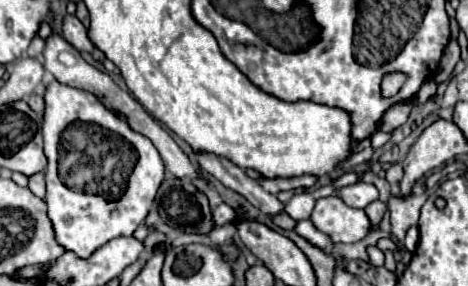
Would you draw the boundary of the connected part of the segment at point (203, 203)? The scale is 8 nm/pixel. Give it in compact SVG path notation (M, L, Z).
M165 178L157 202L161 220L179 232L209 234L215 228L207 196L187 178Z

